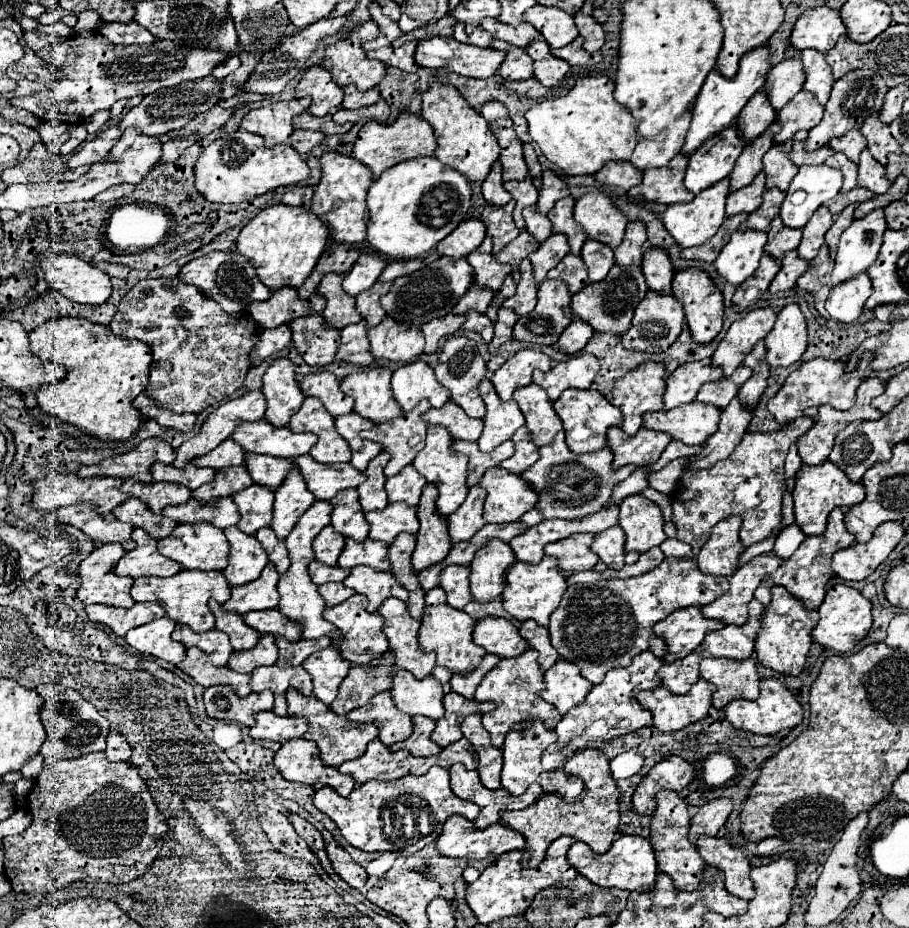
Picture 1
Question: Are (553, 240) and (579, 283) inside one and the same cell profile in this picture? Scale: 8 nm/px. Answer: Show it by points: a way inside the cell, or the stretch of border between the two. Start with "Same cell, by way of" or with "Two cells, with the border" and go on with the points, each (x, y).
Two cells, with the border (547, 278), (548, 271), (554, 269), (570, 252)

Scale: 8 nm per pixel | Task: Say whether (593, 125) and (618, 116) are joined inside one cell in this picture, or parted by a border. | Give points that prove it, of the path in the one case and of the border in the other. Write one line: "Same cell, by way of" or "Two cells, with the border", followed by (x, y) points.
Same cell, by way of (606, 118)

